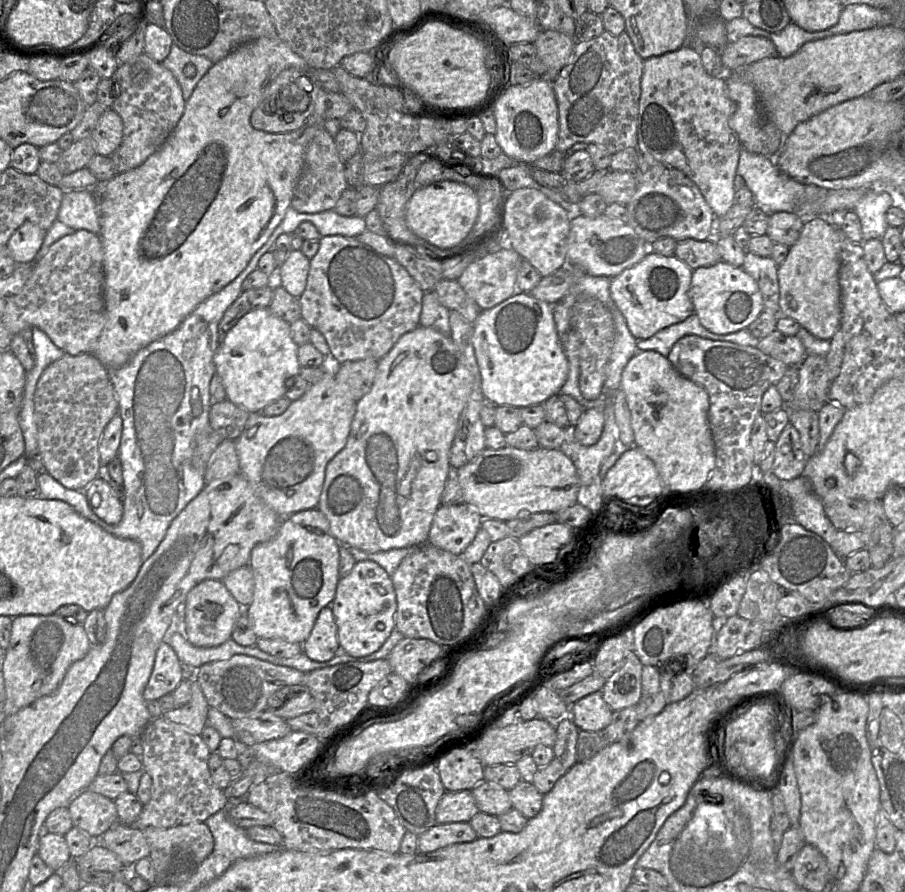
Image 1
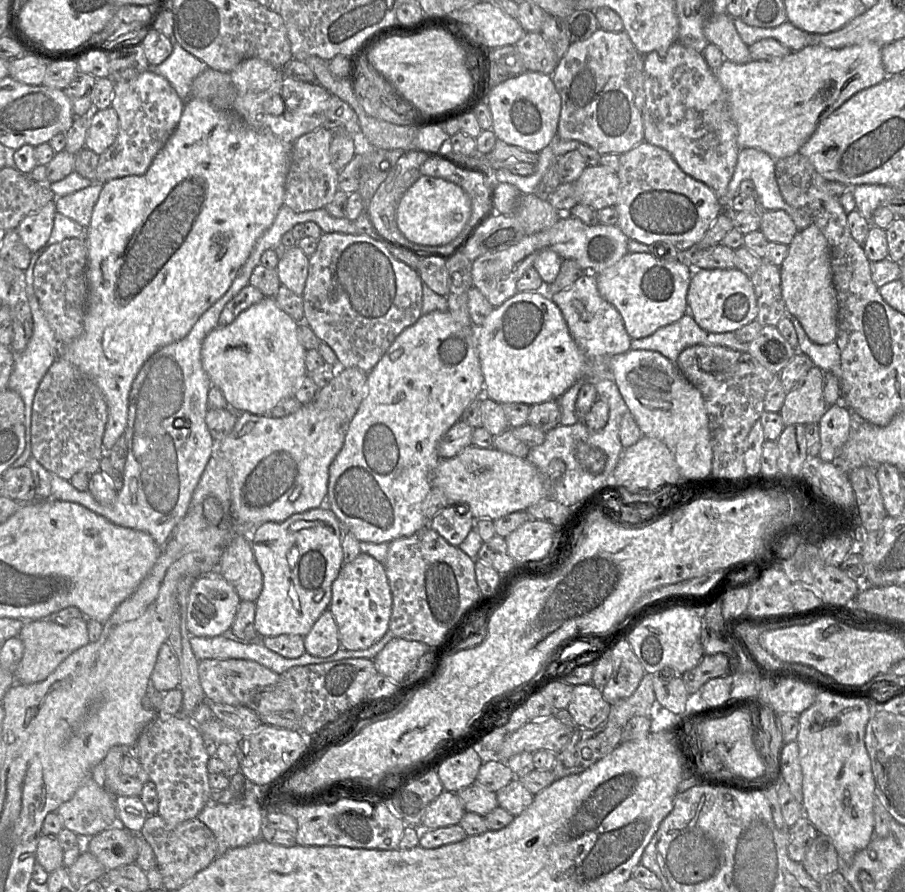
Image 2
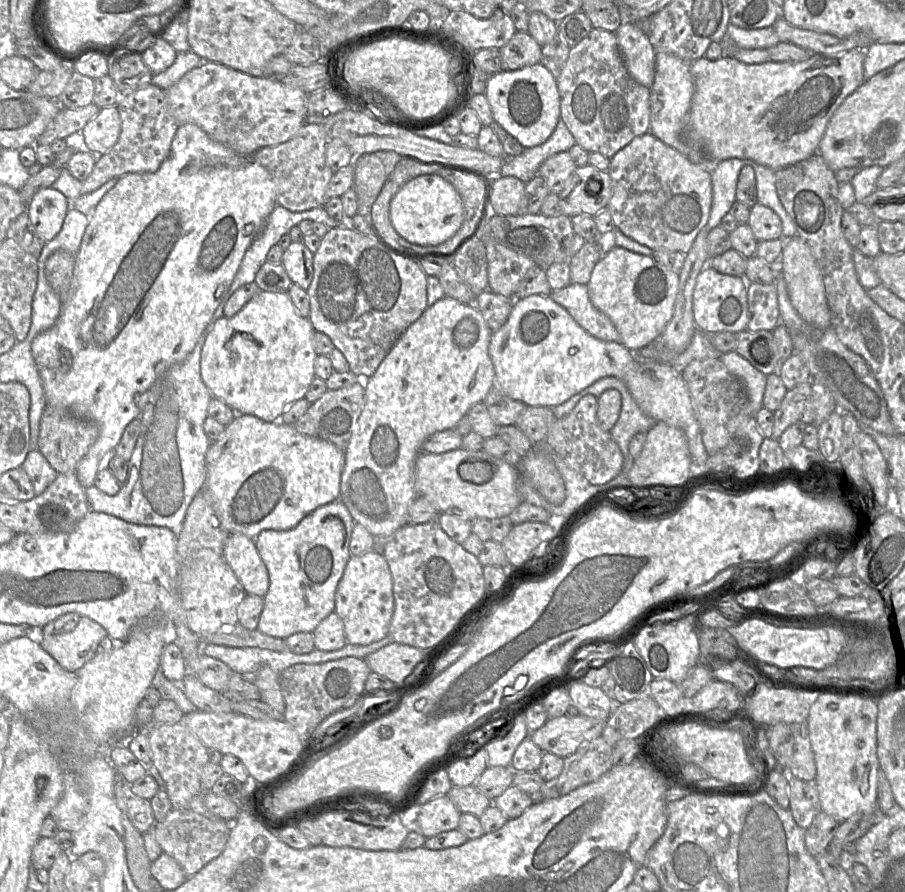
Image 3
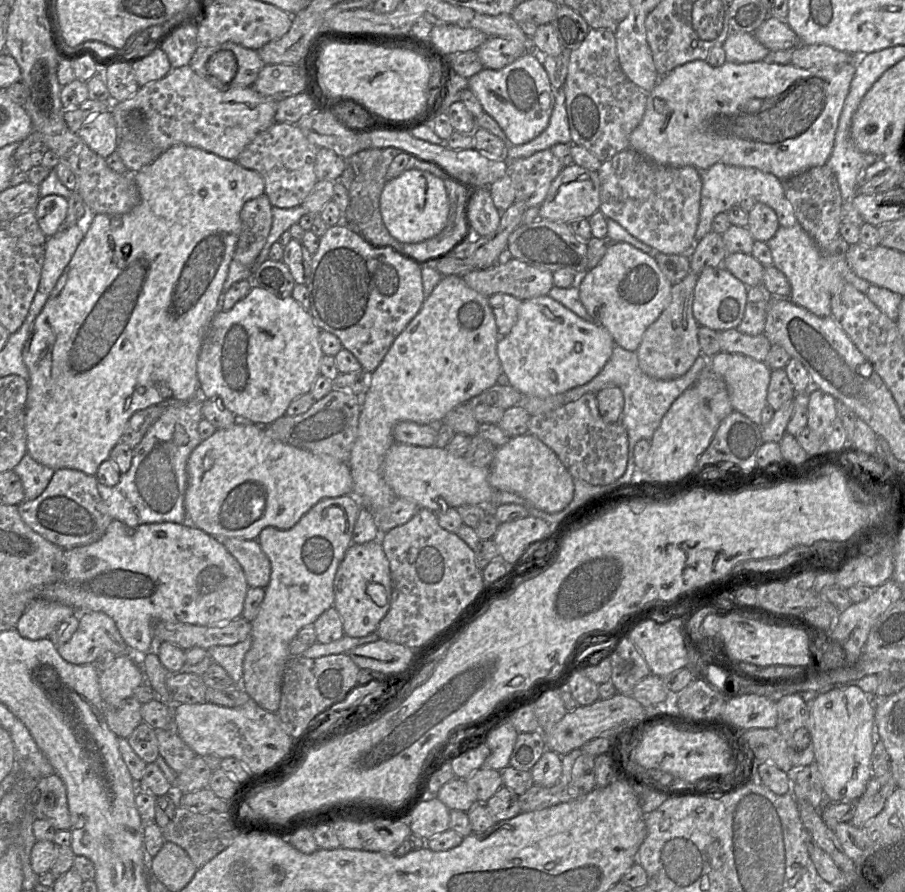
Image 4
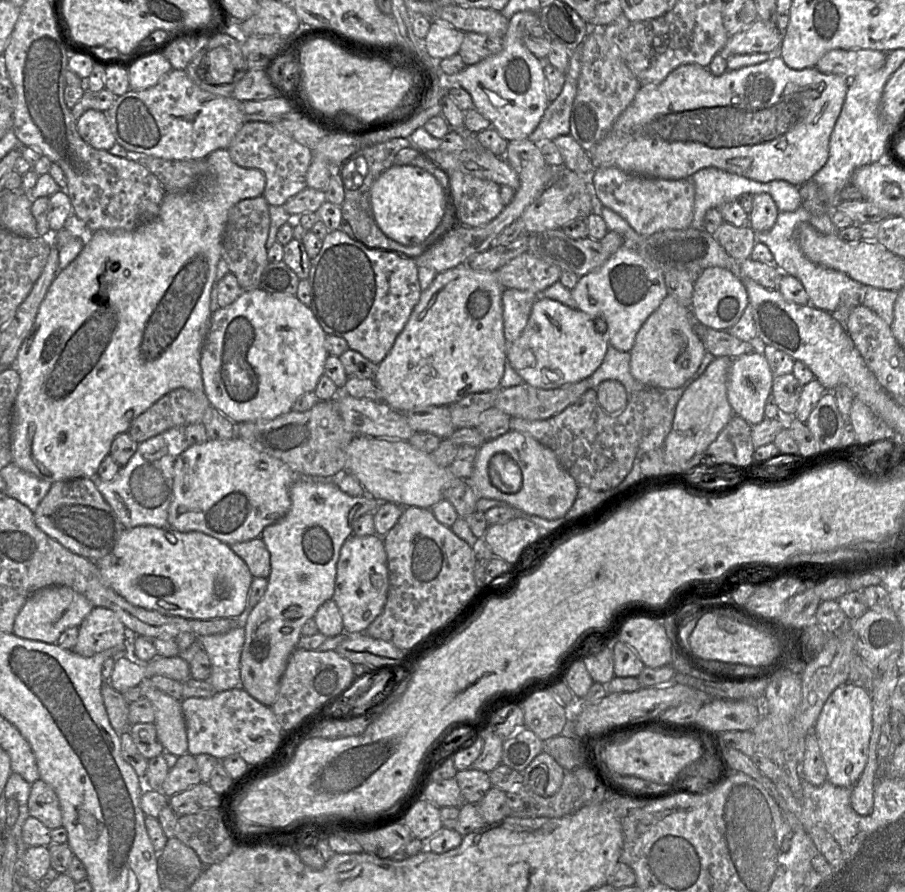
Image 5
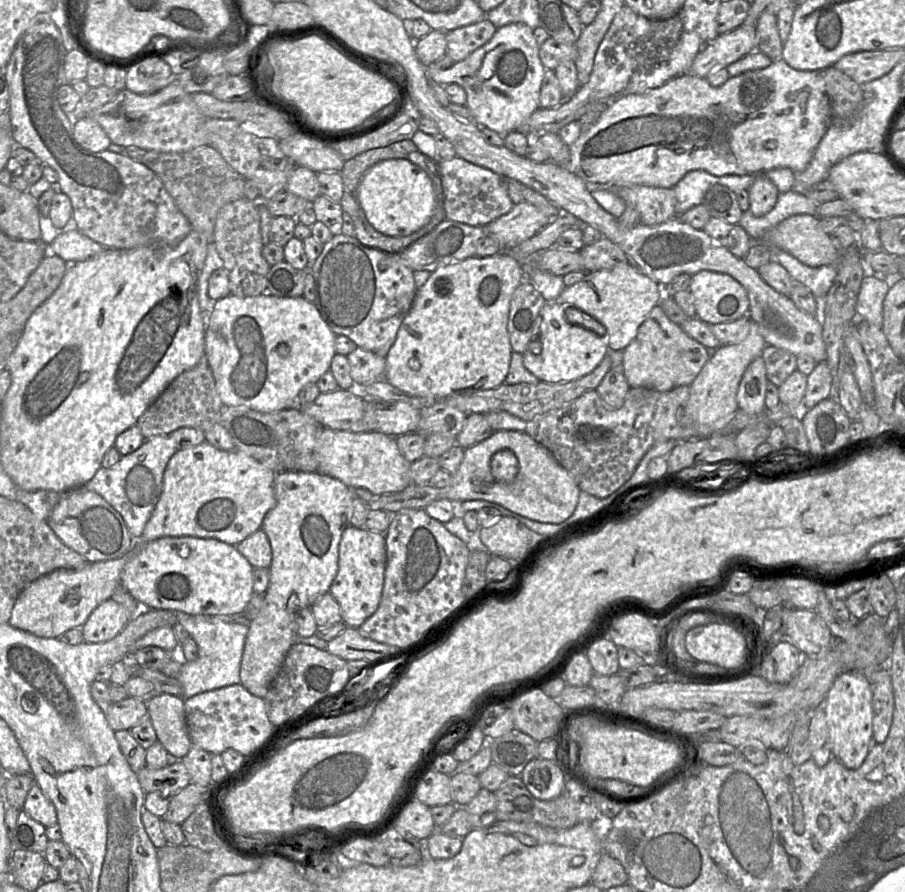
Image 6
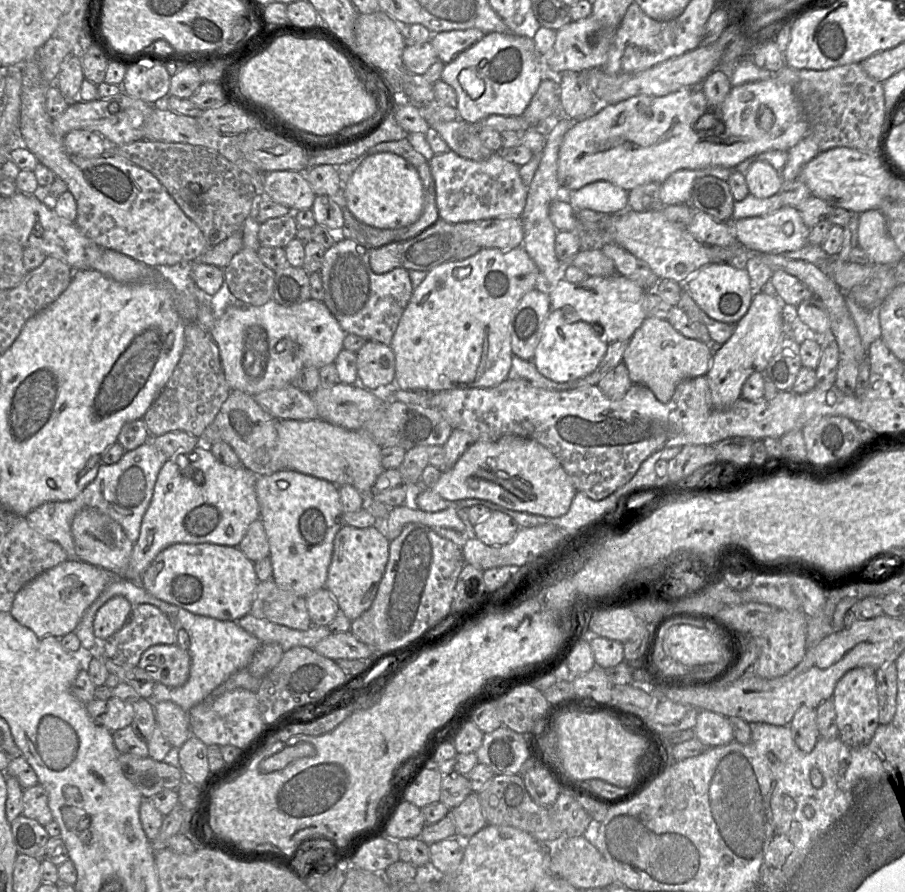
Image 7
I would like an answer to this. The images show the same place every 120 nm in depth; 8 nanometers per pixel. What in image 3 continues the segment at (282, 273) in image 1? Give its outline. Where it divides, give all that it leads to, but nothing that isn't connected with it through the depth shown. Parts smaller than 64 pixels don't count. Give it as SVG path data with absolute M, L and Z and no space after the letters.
M291 242L283 252L281 263L289 278L305 291L313 279L313 256L303 242Z

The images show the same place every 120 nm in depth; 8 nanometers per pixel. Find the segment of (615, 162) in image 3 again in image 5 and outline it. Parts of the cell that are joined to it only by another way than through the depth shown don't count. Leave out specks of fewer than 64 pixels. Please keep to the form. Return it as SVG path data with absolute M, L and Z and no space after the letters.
M608 167L595 169L592 181L602 205L619 214L641 237L691 226L695 198L695 187L691 178L679 180L650 178Z

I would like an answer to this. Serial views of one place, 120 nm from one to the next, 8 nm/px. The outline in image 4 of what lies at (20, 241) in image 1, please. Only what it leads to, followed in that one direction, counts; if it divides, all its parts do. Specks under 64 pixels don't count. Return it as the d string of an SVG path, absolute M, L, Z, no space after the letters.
M48 195L40 198L35 205L39 227L47 237L60 230L68 211L68 199L60 195Z

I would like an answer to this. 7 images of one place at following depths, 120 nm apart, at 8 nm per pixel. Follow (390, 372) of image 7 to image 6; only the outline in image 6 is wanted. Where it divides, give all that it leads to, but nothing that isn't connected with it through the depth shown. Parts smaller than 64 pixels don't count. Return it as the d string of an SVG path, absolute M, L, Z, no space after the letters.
M357 347L347 355L350 376L361 386L368 386L378 380L384 380L385 357Z

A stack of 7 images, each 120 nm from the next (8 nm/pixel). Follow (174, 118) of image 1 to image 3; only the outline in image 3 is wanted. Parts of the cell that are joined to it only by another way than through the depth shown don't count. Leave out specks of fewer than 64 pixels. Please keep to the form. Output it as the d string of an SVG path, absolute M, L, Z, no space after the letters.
M150 83L128 95L118 95L117 109L121 118L119 138L107 153L97 156L92 172L82 182L81 195L91 193L110 179L127 173L156 172L170 153L179 124L170 113L164 89Z

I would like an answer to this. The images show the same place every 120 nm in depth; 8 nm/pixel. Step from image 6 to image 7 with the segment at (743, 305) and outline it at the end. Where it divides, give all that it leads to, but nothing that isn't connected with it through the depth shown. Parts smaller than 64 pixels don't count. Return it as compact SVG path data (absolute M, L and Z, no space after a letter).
M711 262L683 282L695 303L711 319L723 323L736 324L747 313L753 290L746 268L740 263Z

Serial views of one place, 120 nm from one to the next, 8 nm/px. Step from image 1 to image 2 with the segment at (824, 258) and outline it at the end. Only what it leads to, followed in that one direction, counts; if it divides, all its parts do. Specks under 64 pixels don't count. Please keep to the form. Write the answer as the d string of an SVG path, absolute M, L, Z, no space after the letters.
M813 223L794 236L788 254L780 265L781 293L786 315L796 318L809 339L820 345L835 342L838 333L838 307L832 282L828 242Z

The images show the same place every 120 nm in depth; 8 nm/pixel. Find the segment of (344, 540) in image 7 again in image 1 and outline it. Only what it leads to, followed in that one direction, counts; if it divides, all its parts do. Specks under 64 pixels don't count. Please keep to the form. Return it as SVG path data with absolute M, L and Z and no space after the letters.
M371 560L356 561L345 576L340 577L330 605L341 649L354 657L368 656L377 651L395 628L396 594L389 574Z

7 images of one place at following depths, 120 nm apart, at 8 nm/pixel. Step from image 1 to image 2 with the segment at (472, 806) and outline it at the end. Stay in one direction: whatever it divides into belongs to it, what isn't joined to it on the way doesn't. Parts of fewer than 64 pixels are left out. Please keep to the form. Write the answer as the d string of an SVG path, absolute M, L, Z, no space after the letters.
M444 790L427 806L421 830L457 825L465 812L464 805L458 795Z

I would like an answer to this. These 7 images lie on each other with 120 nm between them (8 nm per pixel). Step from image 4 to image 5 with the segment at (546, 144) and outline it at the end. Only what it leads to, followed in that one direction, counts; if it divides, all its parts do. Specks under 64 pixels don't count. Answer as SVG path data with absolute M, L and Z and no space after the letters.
M580 47L570 52L566 80L559 96L547 106L538 126L528 140L537 143L543 139L554 140L570 133L570 115L577 93L580 74Z

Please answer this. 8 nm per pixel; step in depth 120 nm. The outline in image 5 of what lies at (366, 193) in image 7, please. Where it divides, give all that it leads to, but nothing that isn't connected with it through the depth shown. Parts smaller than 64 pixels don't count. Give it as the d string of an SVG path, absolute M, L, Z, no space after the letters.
M392 165L373 183L370 203L374 220L387 237L401 245L413 246L425 241L442 220L446 195L438 181L424 169Z

